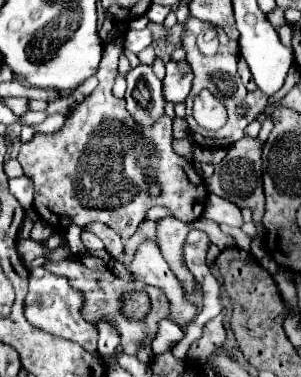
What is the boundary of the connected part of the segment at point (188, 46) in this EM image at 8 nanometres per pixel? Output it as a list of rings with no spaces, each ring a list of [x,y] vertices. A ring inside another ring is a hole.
[[[188,17],[188,21],[184,23],[184,35],[182,35],[182,47],[186,49],[186,59],[194,71],[194,85],[190,95],[186,97],[186,121],[188,121],[188,133],[192,137],[192,141],[200,147],[208,147],[208,149],[220,149],[220,147],[230,147],[232,143],[236,143],[240,137],[244,137],[244,127],[254,121],[266,107],[266,95],[260,93],[260,89],[248,93],[246,87],[240,81],[240,75],[236,71],[236,63],[240,57],[238,51],[238,43],[232,41],[230,37],[226,37],[218,27],[214,27],[212,23],[204,23],[200,19]],[[200,89],[210,89],[214,91],[214,95],[218,99],[222,99],[222,103],[228,109],[228,123],[218,129],[218,131],[206,131],[202,127],[198,127],[198,123],[192,117],[192,99]]]

